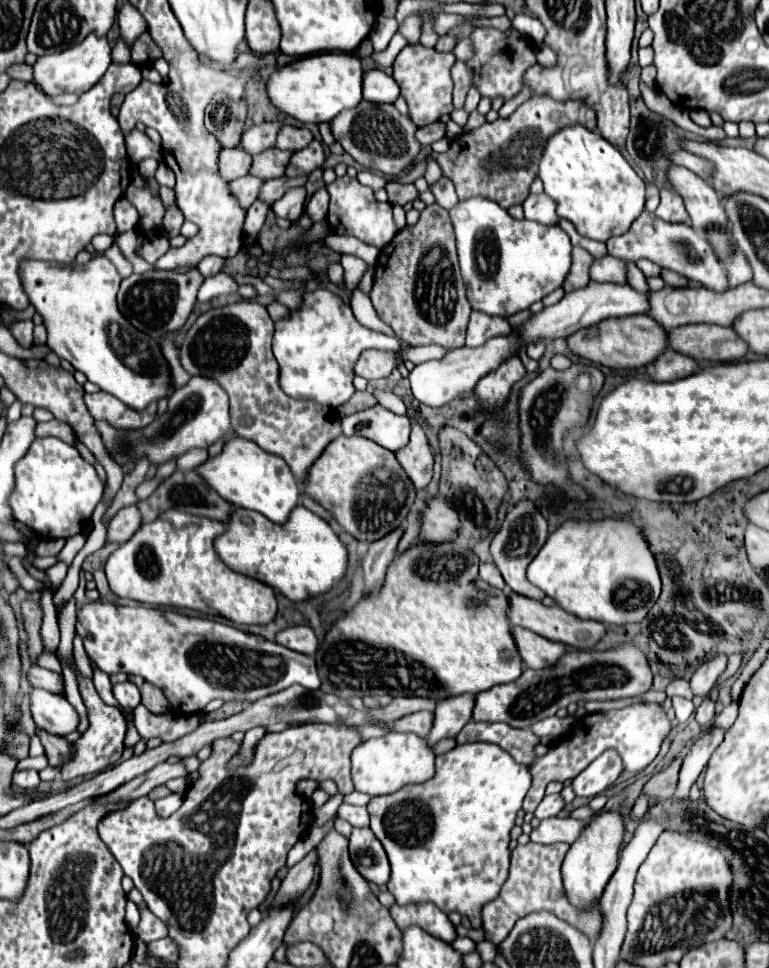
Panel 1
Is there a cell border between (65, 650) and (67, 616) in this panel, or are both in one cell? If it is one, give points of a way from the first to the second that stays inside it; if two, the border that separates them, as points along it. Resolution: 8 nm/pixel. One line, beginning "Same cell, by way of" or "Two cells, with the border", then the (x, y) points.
Same cell, by way of (66, 633)

